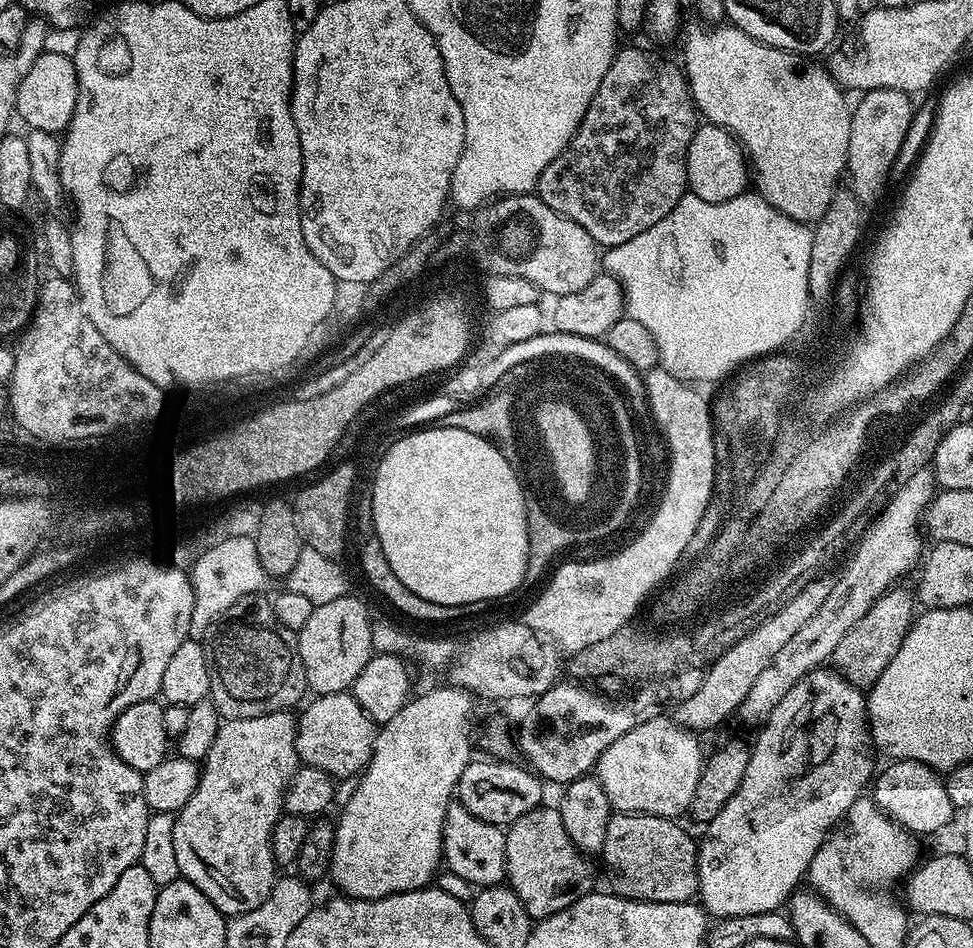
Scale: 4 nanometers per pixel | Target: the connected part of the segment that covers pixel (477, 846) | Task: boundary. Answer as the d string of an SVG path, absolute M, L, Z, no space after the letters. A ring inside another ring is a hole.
M458 802L449 804L444 819L442 838L444 839L443 863L447 871L466 878L474 886L503 884L506 880L506 838L505 829L498 824L482 822L474 818Z

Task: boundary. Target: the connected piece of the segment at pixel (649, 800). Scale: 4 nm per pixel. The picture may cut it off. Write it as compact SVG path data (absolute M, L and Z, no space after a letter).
M667 715L634 726L630 734L622 734L598 758L594 769L596 780L616 812L641 816L680 818L687 813L690 798L698 790L698 778L704 768L705 753L700 753L697 733L681 728Z

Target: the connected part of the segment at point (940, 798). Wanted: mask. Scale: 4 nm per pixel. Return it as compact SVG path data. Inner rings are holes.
M892 760L882 768L875 773L870 795L890 819L920 838L931 832L942 831L951 822L954 809L950 794L946 794L944 780L937 769L917 760Z

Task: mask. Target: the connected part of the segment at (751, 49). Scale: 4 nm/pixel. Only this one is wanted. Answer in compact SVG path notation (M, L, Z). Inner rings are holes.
M695 22L684 32L684 60L682 68L686 73L688 88L692 91L692 101L696 104L696 111L709 124L716 124L724 128L740 142L740 147L746 153L746 159L754 173L754 188L759 196L770 206L774 206L782 214L786 214L791 220L798 220L802 224L811 225L813 222L823 218L831 199L836 196L839 180L846 172L848 162L848 147L850 146L850 122L852 121L852 108L850 100L846 97L845 89L837 84L832 73L828 71L823 63L813 62L798 52L787 52L781 48L775 48L769 44L756 40L750 34L746 34L740 28L727 26L709 26L704 22Z

